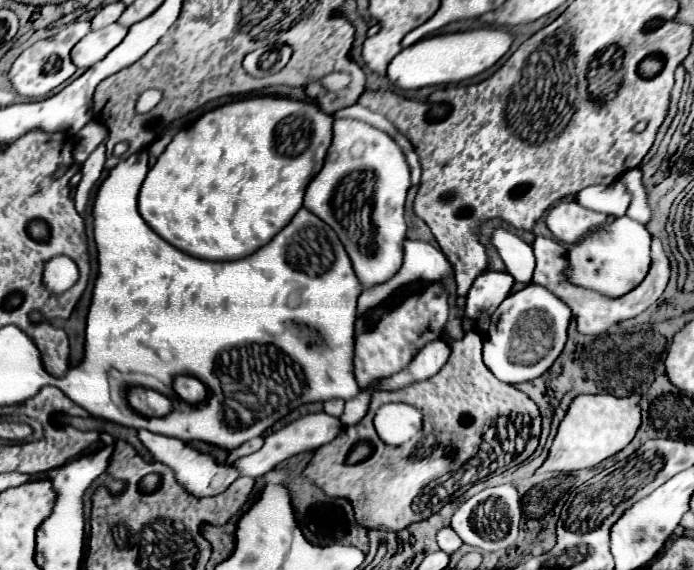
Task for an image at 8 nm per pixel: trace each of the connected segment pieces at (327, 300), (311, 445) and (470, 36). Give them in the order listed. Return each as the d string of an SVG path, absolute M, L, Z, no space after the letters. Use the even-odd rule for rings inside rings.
M132 154L120 160L108 170L106 178L98 184L96 196L90 206L92 238L96 244L98 276L94 280L92 300L86 314L86 342L80 370L104 378L110 368L120 372L144 372L158 378L166 386L172 384L176 374L190 374L208 388L208 398L202 404L178 404L170 414L170 422L154 422L154 426L138 426L158 434L182 438L182 442L206 442L232 452L246 440L262 436L276 420L284 418L290 410L328 400L350 400L360 392L354 378L354 320L356 320L356 298L362 292L352 262L330 226L316 218L308 210L298 210L290 224L286 224L266 246L254 254L228 260L212 262L192 258L162 238L158 238L150 226L140 218L136 210L136 196L140 184L148 172L148 154ZM282 330L286 330L286 354L302 366L302 394L288 406L278 408L273 414L257 421L250 428L233 430L224 424L223 401L225 399L220 381L214 374L214 362L222 350L244 344L272 344L282 350Z
M318 412L318 414L306 414L290 424L286 424L284 428L280 428L278 432L266 436L264 446L259 451L250 454L250 456L242 456L238 460L234 460L230 466L234 466L238 470L240 476L248 476L248 478L260 478L266 472L274 470L278 464L284 460L298 455L302 452L312 452L316 448L320 448L322 444L328 444L330 440L336 438L336 434L342 430L342 422L338 418L328 416L326 412Z
M476 28L452 34L438 34L404 48L388 64L388 80L402 90L418 90L424 86L444 86L470 80L494 66L512 46L512 34L500 28Z

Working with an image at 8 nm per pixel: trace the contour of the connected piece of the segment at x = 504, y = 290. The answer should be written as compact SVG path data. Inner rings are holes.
M486 270L484 274L480 274L472 282L468 294L464 296L466 316L476 320L480 314L486 314L486 316L492 314L492 310L510 294L512 284L514 284L514 278L508 272Z

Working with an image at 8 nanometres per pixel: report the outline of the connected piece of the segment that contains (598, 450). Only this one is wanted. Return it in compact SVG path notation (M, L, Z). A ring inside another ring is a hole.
M594 394L594 396L576 396L562 422L558 424L558 432L554 436L554 442L548 450L548 456L544 464L536 470L536 474L542 472L572 472L580 468L592 468L604 458L614 456L620 452L636 434L640 426L640 408L638 408L638 396L626 396L616 398L610 394Z

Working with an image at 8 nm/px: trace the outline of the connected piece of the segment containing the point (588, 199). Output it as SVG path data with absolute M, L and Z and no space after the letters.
M620 180L608 184L608 186L588 186L578 192L576 196L578 204L582 204L588 210L602 212L608 216L624 216L626 206L630 202L630 194L626 192L624 184Z

